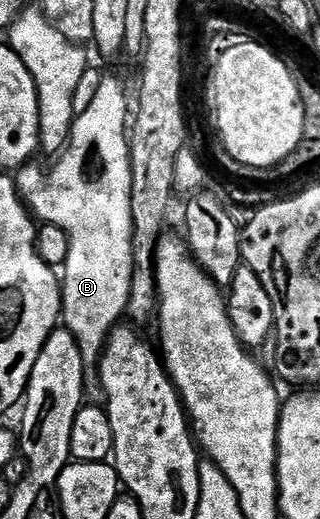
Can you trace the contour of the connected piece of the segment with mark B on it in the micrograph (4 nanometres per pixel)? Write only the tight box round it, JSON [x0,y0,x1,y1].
[17,77,135,367]

